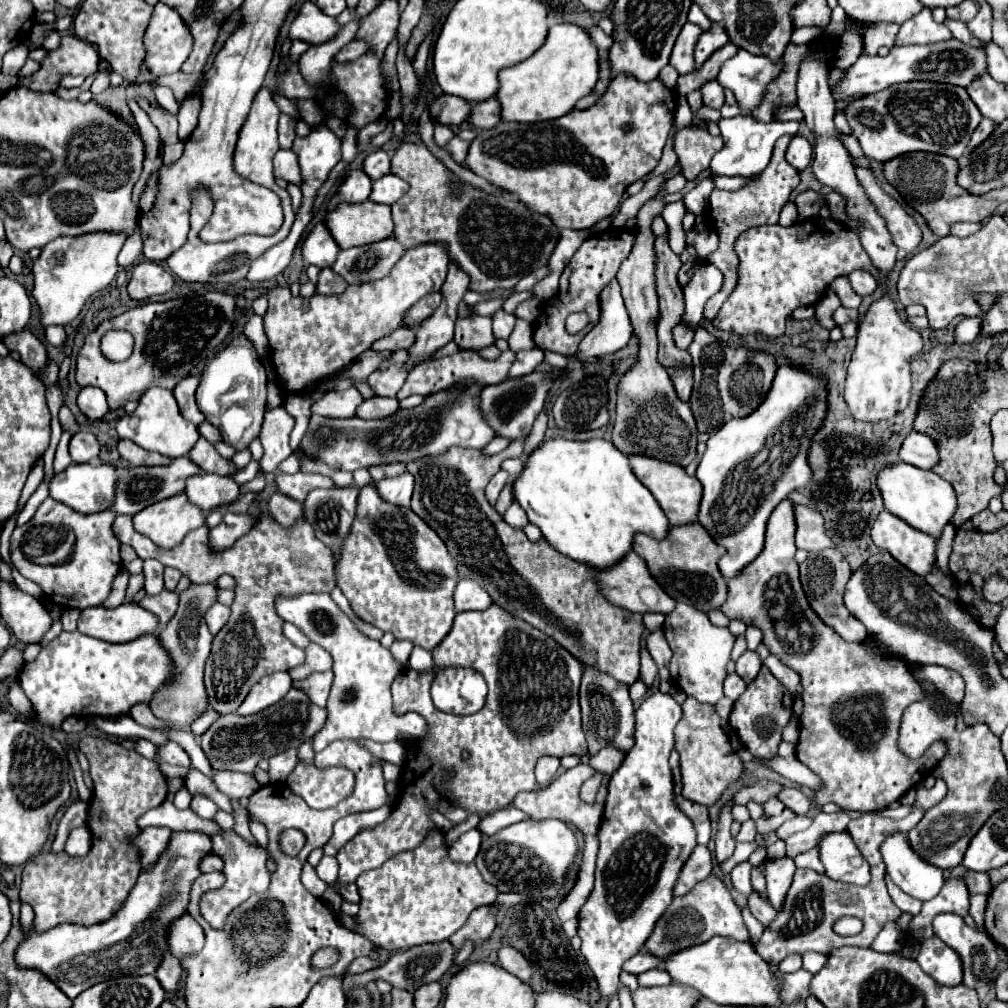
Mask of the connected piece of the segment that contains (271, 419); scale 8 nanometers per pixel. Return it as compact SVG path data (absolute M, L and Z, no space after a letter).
M283 405L266 411L260 433L260 443L264 447L264 457L260 461L262 471L276 473L278 463L292 455L292 447L290 447L292 427L294 427L294 419L286 413Z

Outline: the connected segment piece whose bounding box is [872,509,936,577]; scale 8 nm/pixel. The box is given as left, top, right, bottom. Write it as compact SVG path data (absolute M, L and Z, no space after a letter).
M882 511L872 527L872 541L892 553L904 567L912 573L926 577L932 571L936 561L934 549L936 541L926 533L912 529L900 517L894 517L890 511Z

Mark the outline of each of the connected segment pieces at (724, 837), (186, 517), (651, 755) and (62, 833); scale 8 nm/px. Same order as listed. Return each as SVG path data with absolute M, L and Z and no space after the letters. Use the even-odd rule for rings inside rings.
M732 803L724 805L718 815L718 833L716 833L716 861L722 863L734 853L734 839L730 835L730 823L732 823Z
M176 495L146 507L134 515L134 527L150 537L158 547L176 547L196 527L206 525L202 509L192 505L186 495Z
M656 691L648 695L642 701L642 705L636 709L634 747L626 753L620 769L612 775L610 785L608 785L604 817L598 831L600 851L596 859L596 883L588 901L584 903L578 915L578 921L580 921L578 937L582 939L580 951L584 953L590 969L594 971L600 993L604 997L610 997L616 993L620 985L618 975L622 971L622 963L642 949L656 921L668 909L674 897L672 889L676 885L678 873L696 847L696 831L692 827L692 821L672 801L674 793L672 793L672 771L668 765L668 757L670 757L670 751L674 749L674 727L680 721L680 715L682 715L682 709L672 699L670 693Z
M76 797L70 803L70 807L66 809L64 817L60 819L60 823L58 823L58 831L56 831L56 839L52 843L52 851L54 853L64 851L64 843L68 839L68 833L74 827L84 827L86 825L86 819L88 819L88 805L86 805L86 801L82 801L80 797Z

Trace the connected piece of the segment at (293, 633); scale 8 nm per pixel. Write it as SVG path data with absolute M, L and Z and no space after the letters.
M286 623L286 625L284 625L284 635L286 635L296 647L300 647L300 649L306 649L308 643L310 643L310 639L308 639L298 627L294 627L292 623Z

